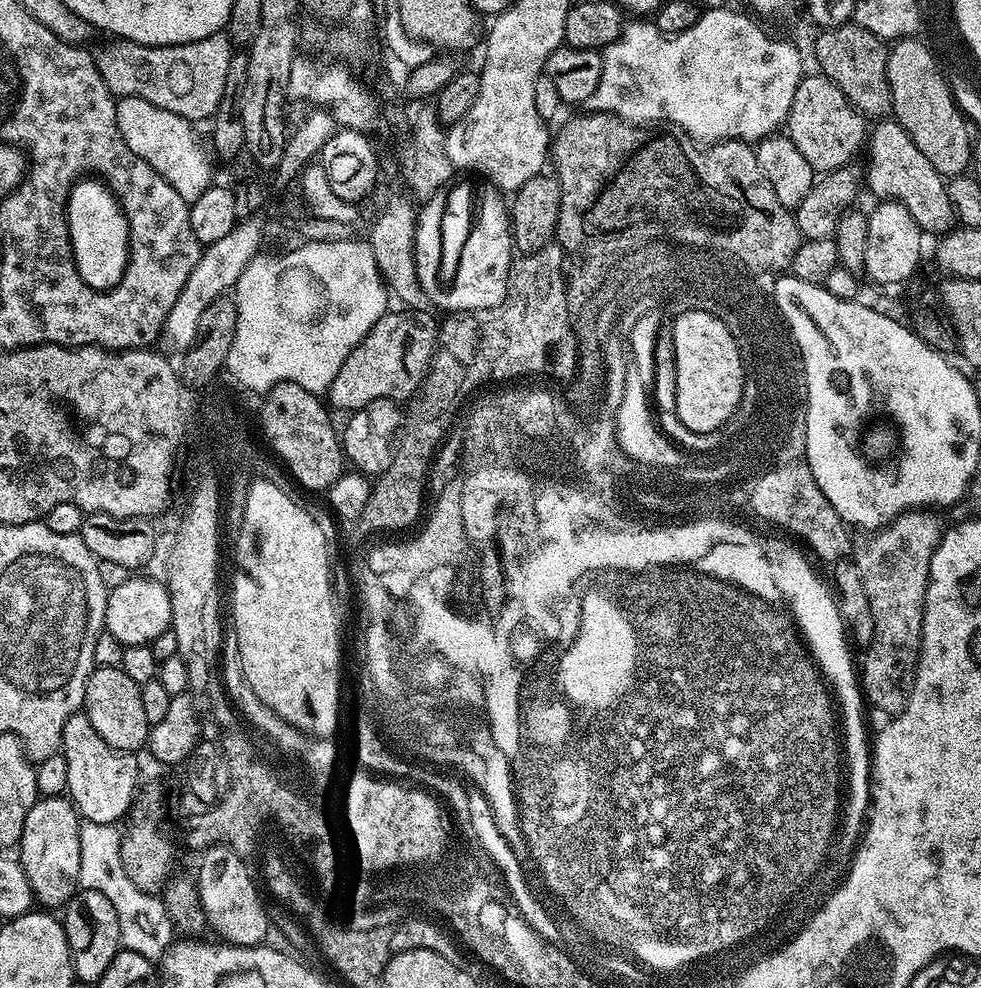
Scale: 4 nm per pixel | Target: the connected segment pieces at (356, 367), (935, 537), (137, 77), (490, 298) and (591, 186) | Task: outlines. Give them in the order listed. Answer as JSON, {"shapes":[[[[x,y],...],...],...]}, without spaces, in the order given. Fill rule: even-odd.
{"shapes":[[[[389,310],[369,330],[366,338],[342,362],[338,378],[334,378],[326,396],[331,407],[368,408],[375,400],[404,400],[421,391],[425,377],[432,367],[438,347],[438,324],[428,312],[395,312]]],[[[909,510],[896,517],[890,524],[885,524],[883,528],[879,529],[864,544],[864,549],[860,552],[860,557],[855,557],[854,563],[862,582],[866,586],[866,598],[870,598],[870,614],[874,614],[874,638],[869,642],[867,648],[863,649],[862,656],[864,656],[864,672],[862,668],[862,692],[868,700],[880,712],[885,712],[885,717],[891,718],[897,716],[901,710],[908,704],[908,699],[912,693],[914,686],[914,678],[916,677],[916,663],[920,661],[920,639],[922,638],[922,626],[924,625],[924,599],[928,593],[928,575],[930,574],[930,562],[934,558],[934,550],[940,544],[940,537],[942,535],[942,527],[940,528],[940,520],[935,516],[935,511],[932,510]]],[[[223,31],[210,34],[193,44],[165,44],[161,48],[156,48],[154,44],[139,44],[119,38],[112,38],[107,42],[109,44],[100,53],[95,53],[94,59],[102,74],[102,82],[106,82],[113,96],[142,98],[191,122],[207,121],[220,109],[222,94],[226,90],[226,74],[230,71],[234,55],[234,45]]],[[[503,195],[488,196],[484,209],[479,209],[478,223],[473,227],[462,250],[461,264],[458,266],[455,283],[450,290],[440,290],[436,304],[445,308],[448,314],[477,312],[483,308],[493,308],[504,303],[510,291],[510,273],[514,267],[514,245],[510,227],[510,212]]],[[[592,110],[587,114],[589,116],[576,116],[573,120],[566,121],[550,144],[550,160],[551,163],[556,163],[554,175],[560,182],[562,194],[561,214],[580,214],[582,210],[586,210],[596,194],[598,182],[606,174],[616,170],[620,160],[628,154],[624,150],[634,150],[648,140],[644,126],[633,126],[629,121],[603,110]],[[622,144],[630,144],[630,148]]]]}

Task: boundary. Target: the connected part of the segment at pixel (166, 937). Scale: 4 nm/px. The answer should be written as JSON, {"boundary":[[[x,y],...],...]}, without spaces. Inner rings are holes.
{"boundary":[[[84,820],[80,826],[80,888],[98,890],[98,894],[109,900],[114,906],[114,914],[118,914],[118,930],[120,943],[134,954],[142,954],[142,958],[153,962],[174,943],[174,925],[168,917],[168,911],[159,895],[143,892],[130,882],[126,870],[122,866],[120,838],[122,832],[116,824],[99,824]]]}

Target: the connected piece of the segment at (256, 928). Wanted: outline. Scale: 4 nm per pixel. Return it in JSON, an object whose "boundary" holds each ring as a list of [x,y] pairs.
{"boundary":[[[212,847],[203,853],[199,858],[200,865],[196,868],[194,883],[196,893],[200,895],[200,909],[204,911],[204,919],[209,929],[220,935],[221,941],[230,944],[239,944],[242,948],[254,948],[265,943],[264,940],[270,933],[270,925],[267,920],[267,907],[265,902],[260,901],[260,892],[248,873],[245,857],[239,856],[234,850],[228,847]]]}

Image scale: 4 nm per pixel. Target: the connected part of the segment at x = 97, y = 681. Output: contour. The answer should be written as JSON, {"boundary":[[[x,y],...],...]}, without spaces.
{"boundary":[[[118,666],[114,668],[93,667],[86,682],[86,694],[84,695],[82,710],[90,718],[94,730],[98,730],[98,734],[102,734],[102,738],[106,738],[106,742],[110,742],[112,748],[136,754],[139,753],[139,748],[143,749],[147,745],[150,725],[146,722],[146,713],[142,710],[140,685],[136,684],[134,678],[130,678],[130,674],[126,674]]]}

